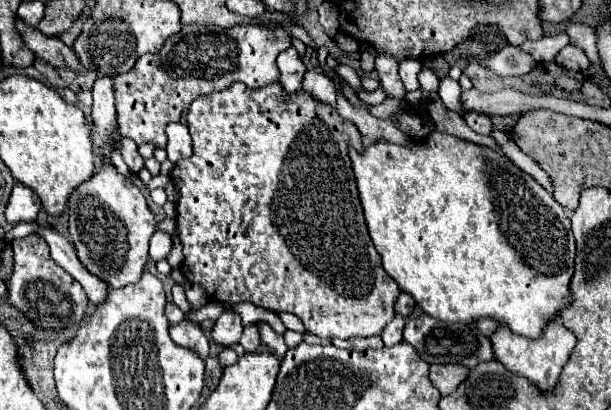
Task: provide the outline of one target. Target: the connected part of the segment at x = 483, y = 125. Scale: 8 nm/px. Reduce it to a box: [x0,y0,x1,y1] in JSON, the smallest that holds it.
[464,111,492,135]

